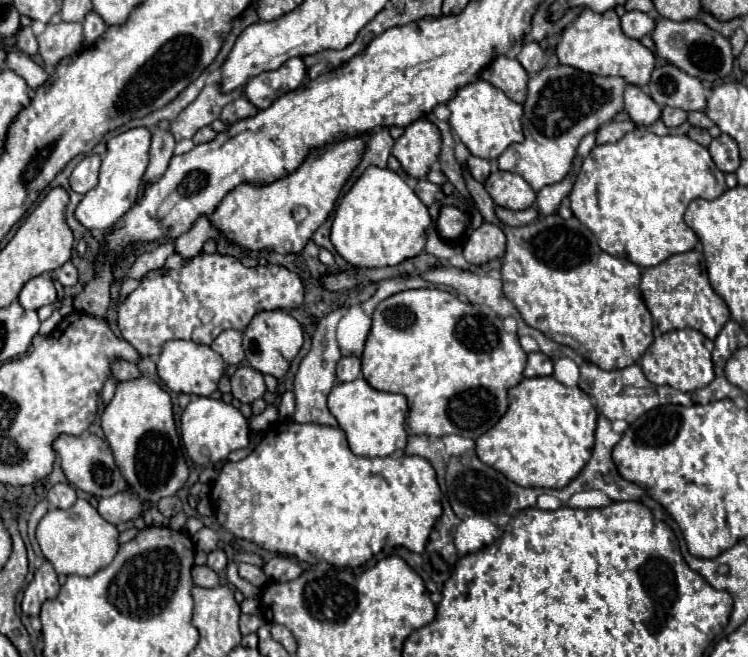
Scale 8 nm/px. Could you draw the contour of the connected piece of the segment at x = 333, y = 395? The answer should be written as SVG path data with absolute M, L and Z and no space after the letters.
M364 378L336 384L328 396L328 408L344 430L350 450L358 456L390 456L394 450L406 446L406 414L408 404L402 394L374 390Z

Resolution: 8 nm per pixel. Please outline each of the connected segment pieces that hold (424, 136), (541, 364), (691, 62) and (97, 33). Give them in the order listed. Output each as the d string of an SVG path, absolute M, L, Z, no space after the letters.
M420 118L406 126L404 134L396 140L392 154L398 158L402 170L408 176L420 180L438 160L440 146L442 146L440 130L426 118Z
M542 352L528 354L528 364L526 364L524 376L526 378L532 378L532 376L552 376L552 360L546 354L542 354Z
M656 18L656 26L652 30L652 40L656 46L656 54L664 58L666 62L678 66L690 76L696 76L698 80L704 80L706 84L720 84L724 82L732 72L732 48L730 40L720 36L718 32L712 32L708 26L702 26L700 20L682 20L674 22L668 18Z
M90 12L84 20L84 40L86 40L86 44L92 46L104 32L106 32L104 20L100 20L100 16L96 16L96 12Z

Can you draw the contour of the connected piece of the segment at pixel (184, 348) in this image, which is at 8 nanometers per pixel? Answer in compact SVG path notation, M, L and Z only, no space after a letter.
M168 340L160 352L158 374L166 382L166 386L174 392L210 396L218 388L218 382L224 374L224 360L210 346L196 344L190 340Z

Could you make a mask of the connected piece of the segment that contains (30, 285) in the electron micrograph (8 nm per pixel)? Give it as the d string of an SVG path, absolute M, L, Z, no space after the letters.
M48 274L32 278L22 288L18 300L26 310L38 310L46 304L52 304L56 300L56 288L52 284L52 278Z

